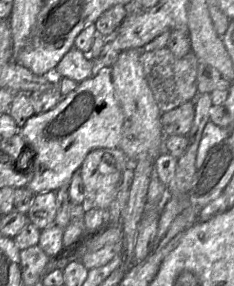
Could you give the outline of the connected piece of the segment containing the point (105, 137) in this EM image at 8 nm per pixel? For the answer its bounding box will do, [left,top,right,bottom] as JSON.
[18,68,124,194]

